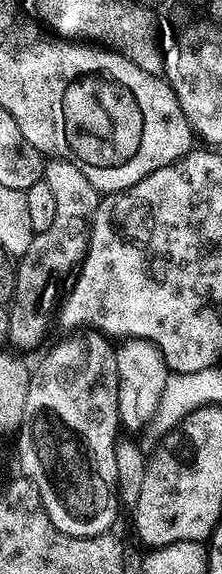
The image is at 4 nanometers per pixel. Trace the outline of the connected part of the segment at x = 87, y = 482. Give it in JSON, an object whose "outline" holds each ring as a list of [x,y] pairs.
{"outline":[[[96,331],[70,336],[73,337],[53,347],[40,362],[39,369],[34,369],[29,394],[25,394],[23,423],[17,428],[18,471],[37,486],[43,508],[57,530],[70,536],[101,536],[112,531],[111,523],[121,515],[114,457],[118,432],[121,432],[117,410],[117,358],[112,343]]]}

